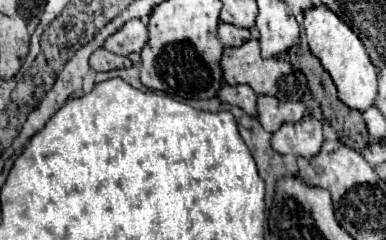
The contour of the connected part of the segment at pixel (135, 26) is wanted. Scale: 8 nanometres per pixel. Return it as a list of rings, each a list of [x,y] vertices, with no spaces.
[[[130,20],[128,24],[124,24],[124,28],[120,28],[120,32],[106,40],[104,48],[114,54],[128,56],[132,52],[142,52],[146,42],[148,42],[146,24],[142,20]]]

